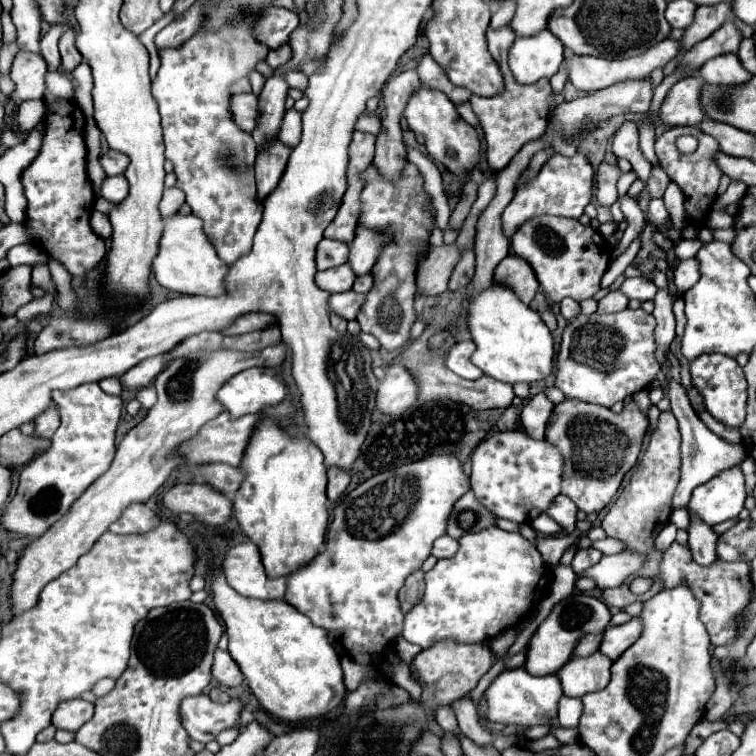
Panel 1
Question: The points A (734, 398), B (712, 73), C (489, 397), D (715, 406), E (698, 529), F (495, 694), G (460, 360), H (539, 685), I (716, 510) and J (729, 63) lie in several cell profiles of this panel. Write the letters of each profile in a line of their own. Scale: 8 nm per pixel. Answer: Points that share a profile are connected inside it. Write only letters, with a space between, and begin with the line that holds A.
A D
B J
C
E
F H
G
I

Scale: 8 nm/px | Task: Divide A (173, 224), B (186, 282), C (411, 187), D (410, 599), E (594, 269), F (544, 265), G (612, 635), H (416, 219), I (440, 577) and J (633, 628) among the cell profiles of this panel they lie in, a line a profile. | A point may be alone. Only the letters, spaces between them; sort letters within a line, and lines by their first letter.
A B
C H
D
E F
G J
I

